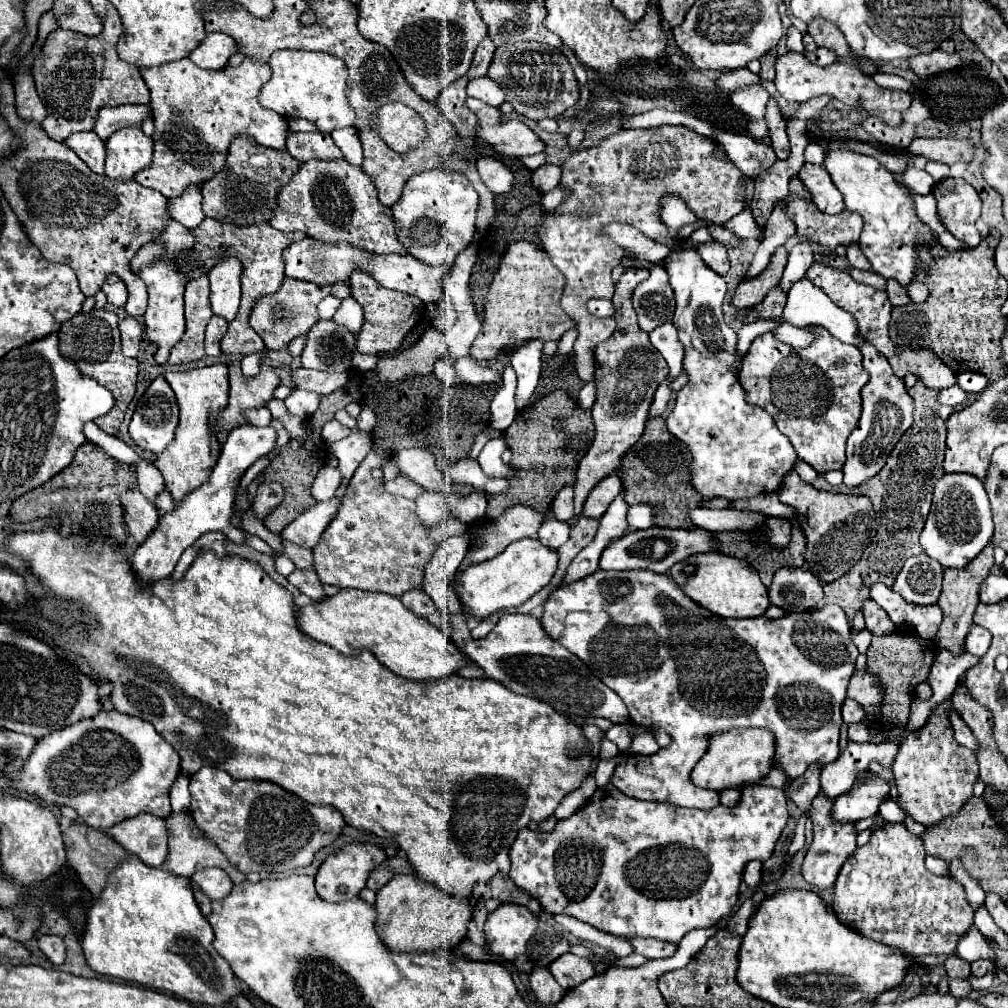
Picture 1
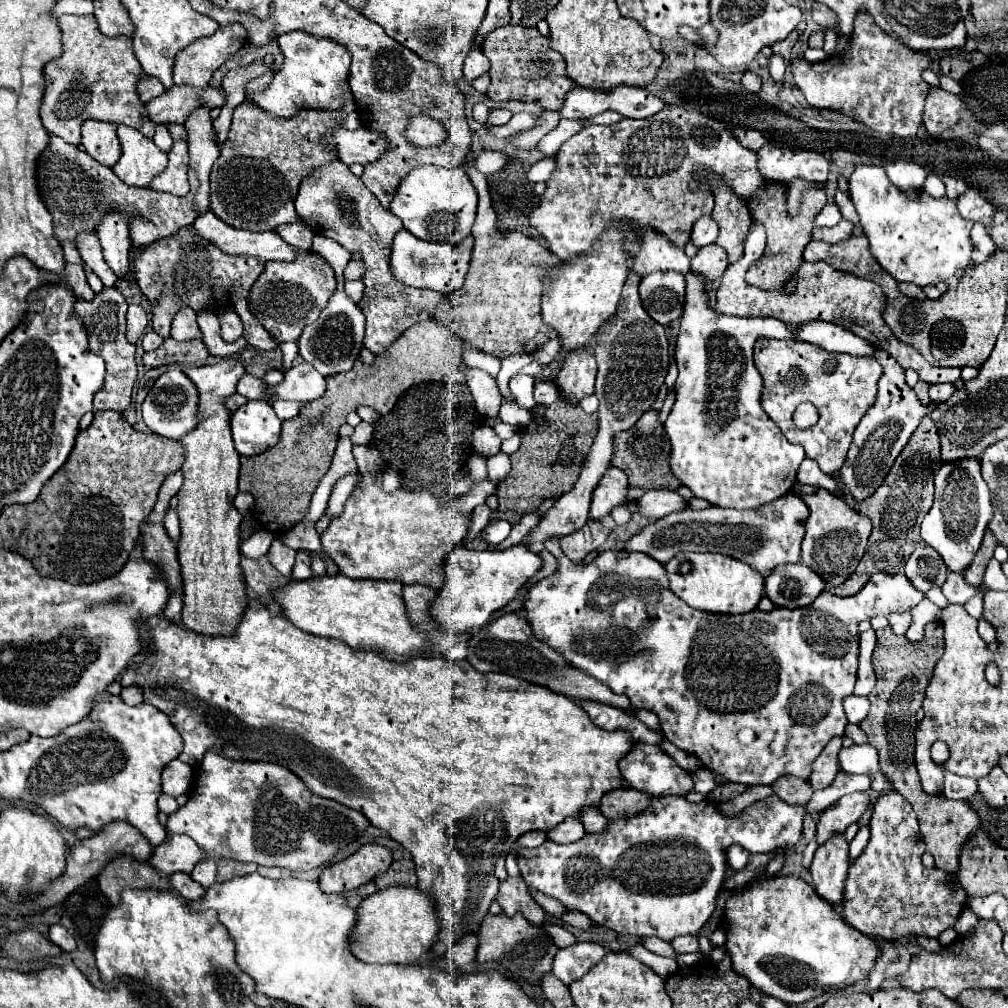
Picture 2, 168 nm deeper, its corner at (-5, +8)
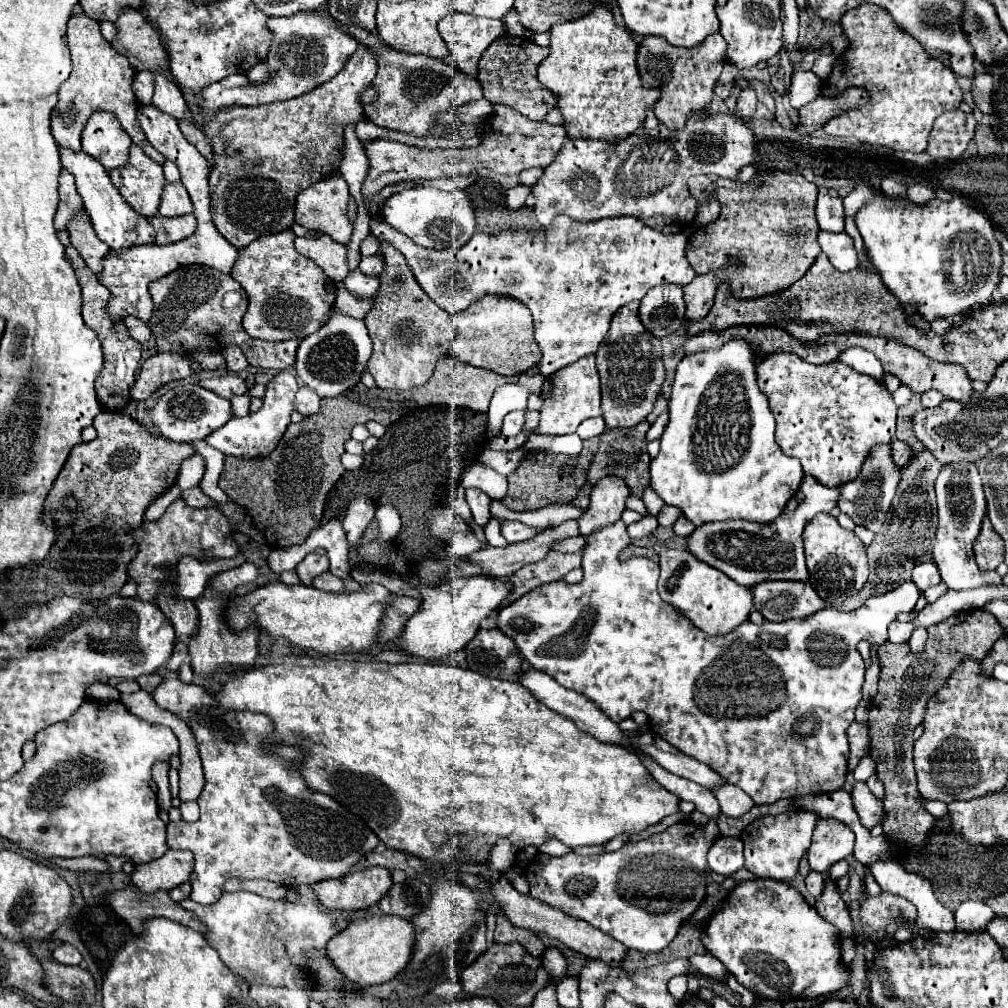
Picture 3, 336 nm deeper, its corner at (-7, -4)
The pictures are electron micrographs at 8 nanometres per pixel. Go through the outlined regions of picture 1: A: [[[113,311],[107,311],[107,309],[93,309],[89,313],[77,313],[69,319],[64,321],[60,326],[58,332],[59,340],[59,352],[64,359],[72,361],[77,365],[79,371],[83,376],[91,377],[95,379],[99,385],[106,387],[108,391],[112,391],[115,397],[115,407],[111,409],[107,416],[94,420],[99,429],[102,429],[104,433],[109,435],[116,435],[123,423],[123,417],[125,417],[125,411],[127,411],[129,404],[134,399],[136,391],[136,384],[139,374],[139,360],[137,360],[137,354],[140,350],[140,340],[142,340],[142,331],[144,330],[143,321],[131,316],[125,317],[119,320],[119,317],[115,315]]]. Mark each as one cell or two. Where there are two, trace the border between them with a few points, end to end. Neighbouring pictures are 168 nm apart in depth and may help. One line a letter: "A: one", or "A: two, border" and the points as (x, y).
A: two, border (119, 320), (117, 327), (121, 351), (126, 356), (135, 358)

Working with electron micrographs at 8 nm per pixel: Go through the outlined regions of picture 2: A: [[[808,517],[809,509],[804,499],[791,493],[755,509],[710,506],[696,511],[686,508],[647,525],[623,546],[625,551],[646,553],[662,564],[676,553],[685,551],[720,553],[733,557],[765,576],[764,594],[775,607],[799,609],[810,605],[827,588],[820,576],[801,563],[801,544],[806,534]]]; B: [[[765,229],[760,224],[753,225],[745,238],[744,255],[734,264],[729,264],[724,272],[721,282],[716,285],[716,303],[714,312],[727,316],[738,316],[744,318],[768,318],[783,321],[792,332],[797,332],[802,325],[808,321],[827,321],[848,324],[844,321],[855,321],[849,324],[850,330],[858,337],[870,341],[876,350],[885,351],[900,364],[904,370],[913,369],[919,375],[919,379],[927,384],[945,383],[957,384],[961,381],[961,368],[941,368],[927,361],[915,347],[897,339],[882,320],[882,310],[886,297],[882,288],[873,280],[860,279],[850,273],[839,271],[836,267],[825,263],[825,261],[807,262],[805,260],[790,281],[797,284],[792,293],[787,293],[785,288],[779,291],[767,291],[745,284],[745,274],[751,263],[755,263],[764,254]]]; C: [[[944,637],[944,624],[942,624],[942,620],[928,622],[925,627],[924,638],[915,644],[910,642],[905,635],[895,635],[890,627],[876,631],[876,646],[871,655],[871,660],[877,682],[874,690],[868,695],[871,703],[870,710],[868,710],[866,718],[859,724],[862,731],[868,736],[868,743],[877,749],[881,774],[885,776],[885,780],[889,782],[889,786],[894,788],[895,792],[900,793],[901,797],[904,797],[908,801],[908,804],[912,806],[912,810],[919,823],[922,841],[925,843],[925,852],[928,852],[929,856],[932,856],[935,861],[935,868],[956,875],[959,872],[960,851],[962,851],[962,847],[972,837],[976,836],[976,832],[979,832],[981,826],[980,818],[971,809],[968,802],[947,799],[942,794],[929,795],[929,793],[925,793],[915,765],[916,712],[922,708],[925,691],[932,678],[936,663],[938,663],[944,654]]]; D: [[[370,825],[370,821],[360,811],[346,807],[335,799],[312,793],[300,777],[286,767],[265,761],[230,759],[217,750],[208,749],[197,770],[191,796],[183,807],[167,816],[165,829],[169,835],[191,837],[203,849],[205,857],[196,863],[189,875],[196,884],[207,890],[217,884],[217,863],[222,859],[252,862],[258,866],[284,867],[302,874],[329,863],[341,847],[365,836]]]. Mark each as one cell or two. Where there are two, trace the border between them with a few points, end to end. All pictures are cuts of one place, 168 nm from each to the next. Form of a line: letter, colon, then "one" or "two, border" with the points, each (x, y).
A: two, border (800, 562), (780, 564), (765, 576)
B: one
C: one
D: one

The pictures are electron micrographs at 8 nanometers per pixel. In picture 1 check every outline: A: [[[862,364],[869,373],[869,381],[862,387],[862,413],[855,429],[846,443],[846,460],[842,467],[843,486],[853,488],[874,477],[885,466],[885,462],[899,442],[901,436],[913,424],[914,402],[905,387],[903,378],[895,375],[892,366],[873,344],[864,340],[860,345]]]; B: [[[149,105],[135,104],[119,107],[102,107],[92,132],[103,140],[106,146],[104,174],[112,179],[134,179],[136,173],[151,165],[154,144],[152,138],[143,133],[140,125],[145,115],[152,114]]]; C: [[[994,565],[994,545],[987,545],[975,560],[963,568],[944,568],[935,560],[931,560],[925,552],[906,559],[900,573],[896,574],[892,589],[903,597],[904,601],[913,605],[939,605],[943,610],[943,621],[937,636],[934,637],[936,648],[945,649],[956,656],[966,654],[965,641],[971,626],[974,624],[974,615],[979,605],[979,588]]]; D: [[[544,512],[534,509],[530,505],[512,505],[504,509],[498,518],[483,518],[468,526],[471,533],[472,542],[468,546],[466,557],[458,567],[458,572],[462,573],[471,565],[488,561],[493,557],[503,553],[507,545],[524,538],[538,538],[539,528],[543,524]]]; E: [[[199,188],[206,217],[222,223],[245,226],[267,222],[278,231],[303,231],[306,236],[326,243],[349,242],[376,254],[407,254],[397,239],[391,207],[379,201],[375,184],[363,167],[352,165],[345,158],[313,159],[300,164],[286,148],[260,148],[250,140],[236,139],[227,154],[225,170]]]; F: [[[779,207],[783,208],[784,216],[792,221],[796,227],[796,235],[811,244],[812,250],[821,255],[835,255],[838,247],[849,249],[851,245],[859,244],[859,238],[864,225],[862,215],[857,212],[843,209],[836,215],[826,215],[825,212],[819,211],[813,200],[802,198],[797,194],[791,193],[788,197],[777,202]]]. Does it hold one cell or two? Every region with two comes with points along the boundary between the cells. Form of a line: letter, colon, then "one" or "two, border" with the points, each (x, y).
A: one
B: two, border (139, 125), (130, 124), (118, 128), (104, 142)
C: two, border (944, 568), (941, 590), (936, 600), (937, 603)
D: one
E: two, border (300, 164), (288, 181), (278, 188), (274, 199), (275, 207), (267, 221)
F: one

